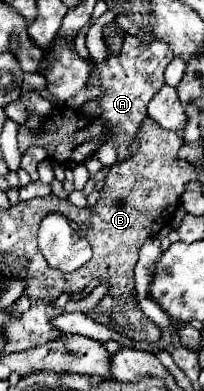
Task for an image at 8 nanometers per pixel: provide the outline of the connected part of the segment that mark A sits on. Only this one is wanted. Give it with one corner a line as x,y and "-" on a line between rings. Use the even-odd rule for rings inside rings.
123,34
119,54
107,52
107,58
103,62
91,62
91,72
95,68
99,72
101,94
93,98
93,102
97,104
97,112
93,116
87,116
83,108
55,108
47,118
43,118
37,130
31,130
27,124
19,124
19,152
25,154
31,146
41,146
53,162
83,164
97,152
101,144
113,142
117,146
117,160
127,160
129,144
135,140
135,132
141,120
147,116
149,100
165,84
163,72
171,60
173,56
165,42
155,40
145,46
135,36

